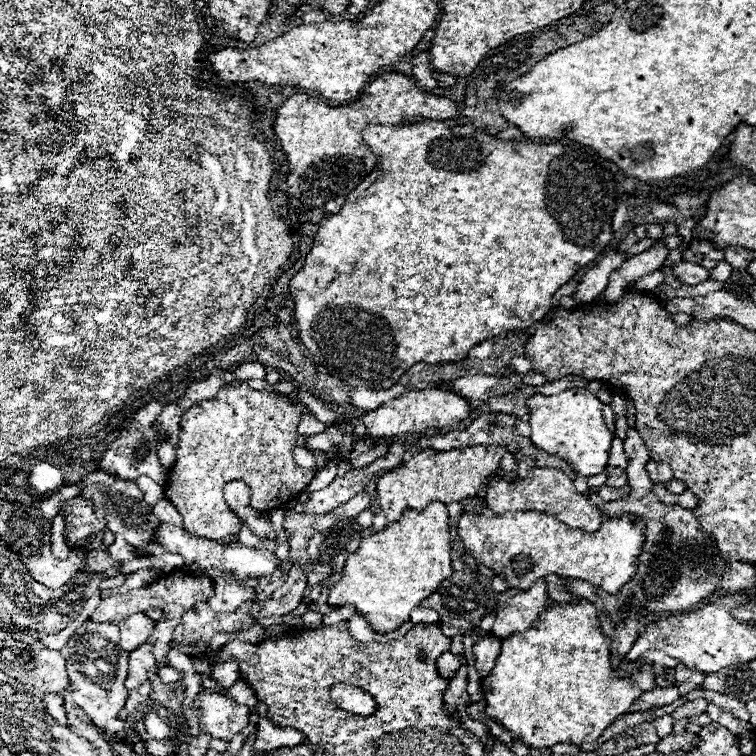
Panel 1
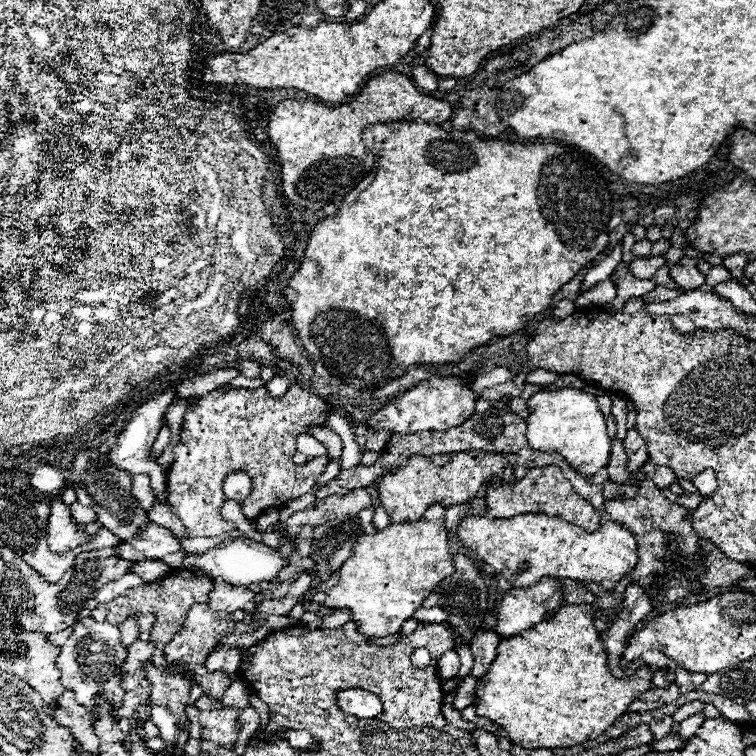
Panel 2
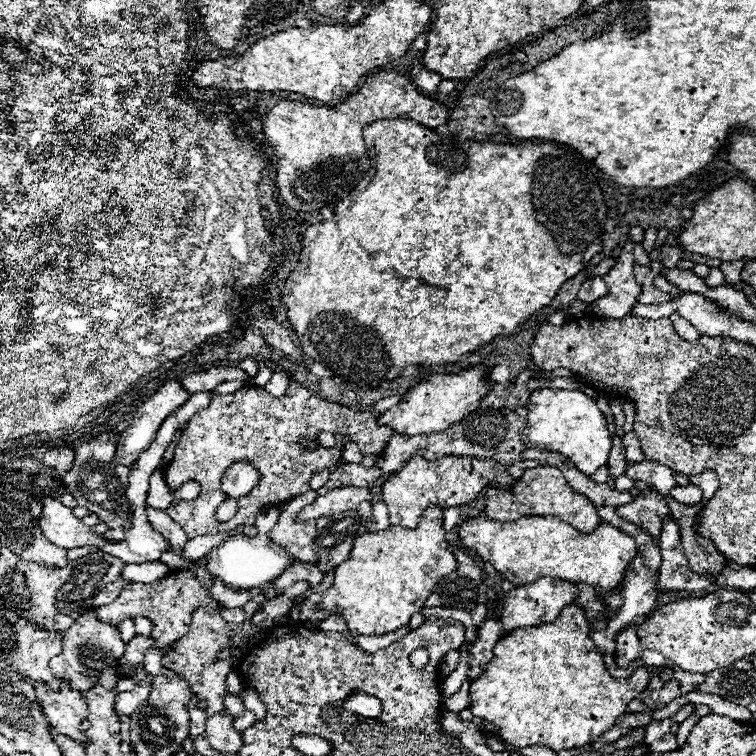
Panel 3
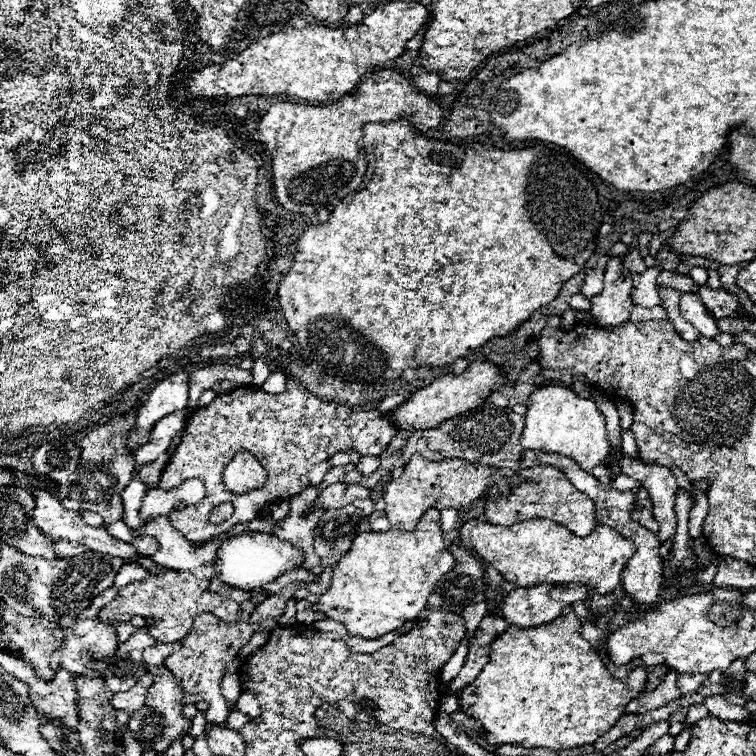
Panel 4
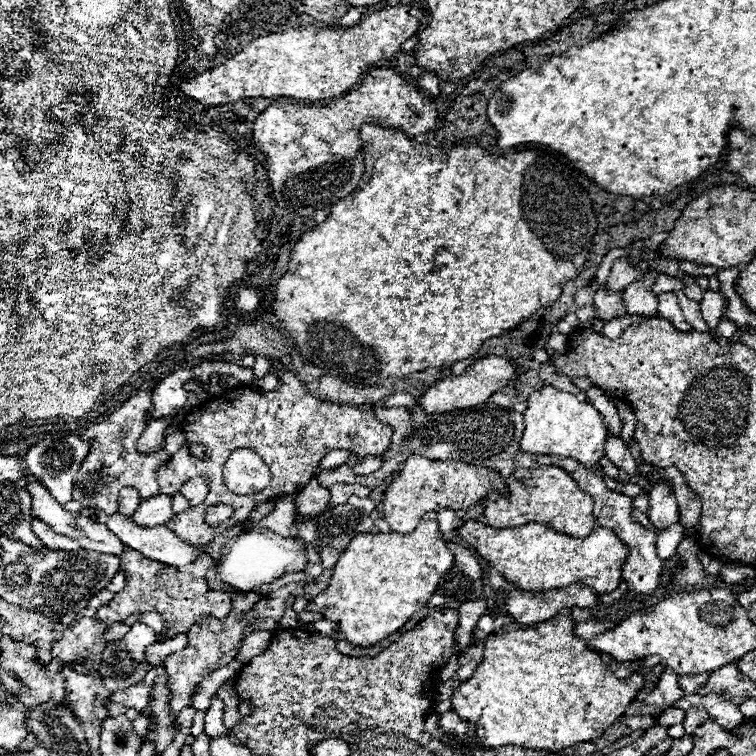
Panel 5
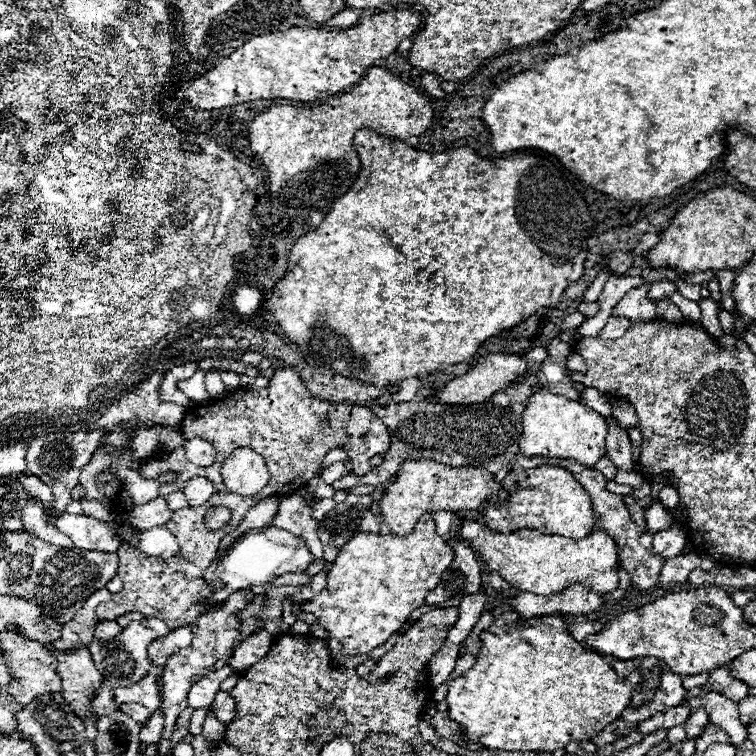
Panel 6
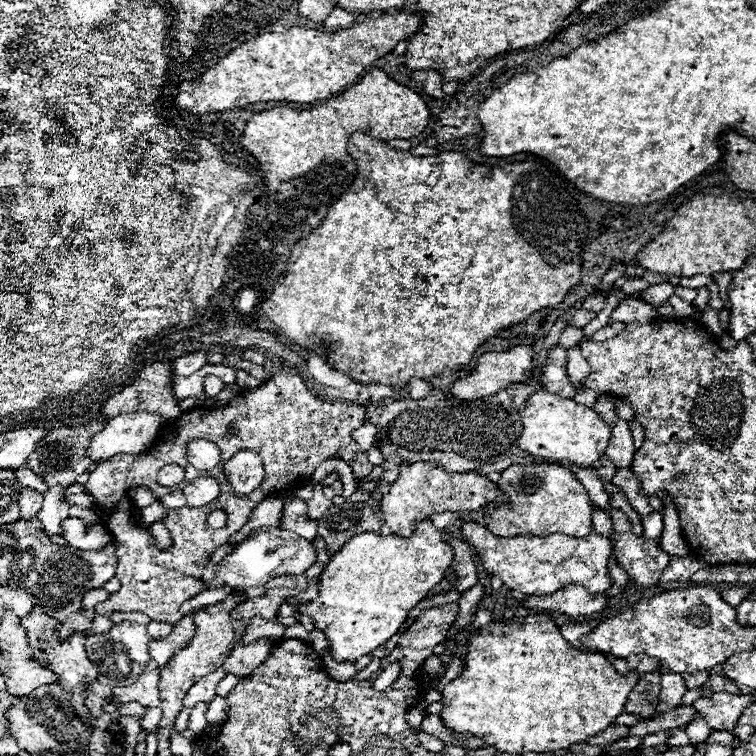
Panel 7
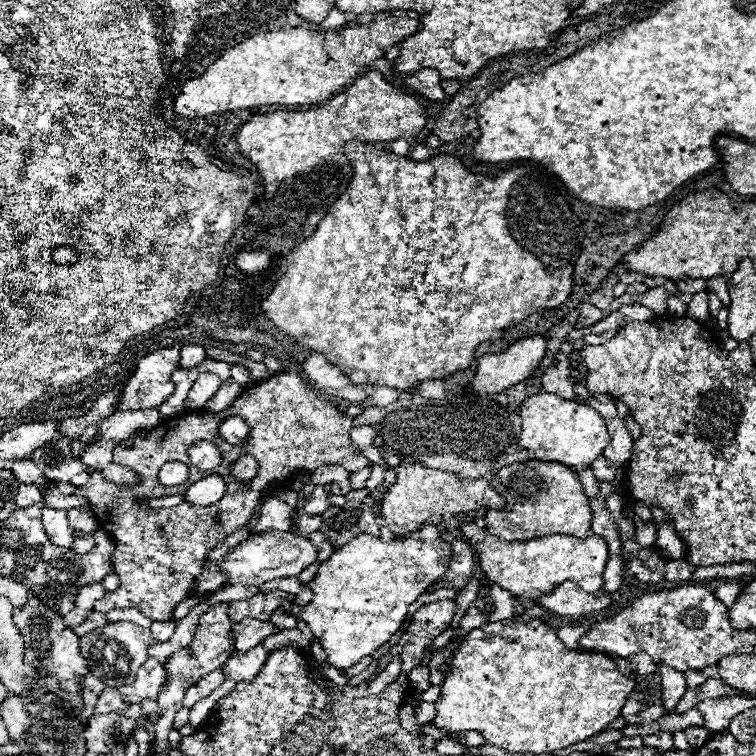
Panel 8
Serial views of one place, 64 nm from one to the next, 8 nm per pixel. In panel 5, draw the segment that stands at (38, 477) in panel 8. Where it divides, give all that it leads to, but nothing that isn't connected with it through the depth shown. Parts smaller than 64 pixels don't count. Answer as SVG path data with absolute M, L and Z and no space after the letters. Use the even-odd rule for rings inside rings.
M30 482L26 484L26 490L30 492L32 496L32 512L44 520L54 532L58 534L64 534L68 538L72 538L74 542L78 542L82 548L86 550L94 550L94 552L102 552L102 554L120 554L124 550L124 544L118 540L116 534L112 534L106 524L100 524L100 522L92 522L88 516L80 514L80 512L66 512L56 500L54 496L48 492L48 488L44 488L40 482Z

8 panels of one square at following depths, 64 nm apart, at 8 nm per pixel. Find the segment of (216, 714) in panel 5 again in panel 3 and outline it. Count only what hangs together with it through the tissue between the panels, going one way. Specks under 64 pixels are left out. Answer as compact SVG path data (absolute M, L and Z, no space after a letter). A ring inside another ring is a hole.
M200 610L192 616L192 624L190 624L188 634L172 644L172 650L168 652L168 656L164 656L162 666L166 666L168 670L182 676L186 680L186 684L190 686L190 692L198 700L208 702L208 710L206 710L208 716L222 714L222 712L226 712L226 708L224 708L226 686L224 684L226 684L226 676L230 672L230 660L218 660L218 654L226 648L236 648L232 638L236 638L236 636L250 638L254 634L256 634L256 626L250 622L250 616L246 616L246 620L242 624L228 624L226 620L222 620L222 616L218 612ZM190 636L196 642L190 642Z

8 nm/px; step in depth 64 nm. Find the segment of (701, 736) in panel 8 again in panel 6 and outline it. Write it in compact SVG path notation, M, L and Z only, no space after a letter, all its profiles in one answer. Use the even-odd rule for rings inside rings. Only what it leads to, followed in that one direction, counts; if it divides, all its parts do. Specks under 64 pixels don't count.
M692 710L690 718L688 718L688 720L686 720L686 724L684 724L688 738L690 738L690 740L698 740L698 738L702 736L702 732L704 732L704 726L706 726L706 724L708 724L708 716L706 716L706 712Z

